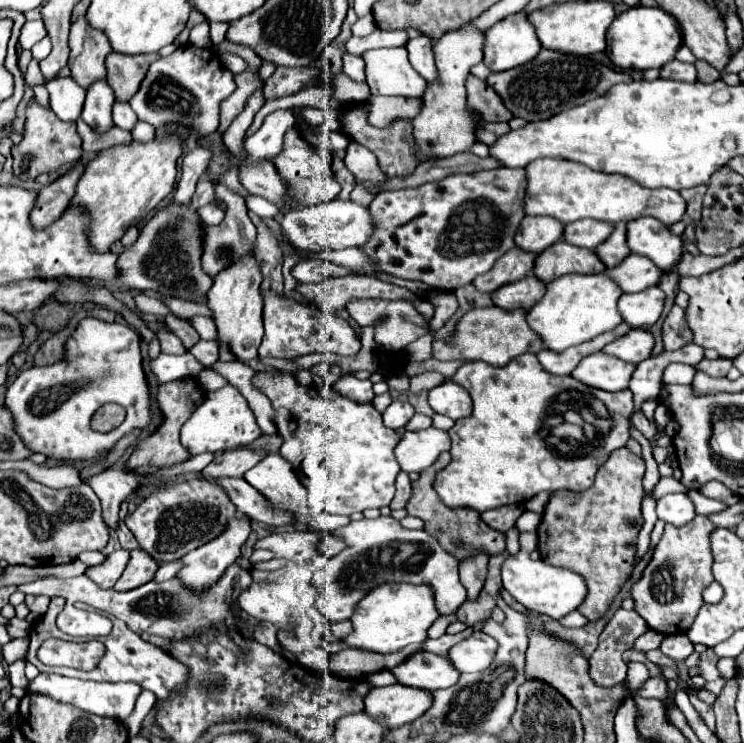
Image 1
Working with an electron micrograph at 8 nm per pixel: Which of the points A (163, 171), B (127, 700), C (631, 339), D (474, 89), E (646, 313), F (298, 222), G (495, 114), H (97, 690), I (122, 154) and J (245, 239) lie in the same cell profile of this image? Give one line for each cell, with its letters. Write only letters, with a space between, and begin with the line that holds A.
A I
B H
C
D G
E
F
J

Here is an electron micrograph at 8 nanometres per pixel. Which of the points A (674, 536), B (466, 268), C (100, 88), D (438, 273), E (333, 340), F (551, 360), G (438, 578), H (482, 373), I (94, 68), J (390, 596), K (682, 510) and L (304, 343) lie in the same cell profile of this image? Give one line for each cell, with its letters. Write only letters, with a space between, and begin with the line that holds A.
A
B D
C
E L
F
G
H
I
J
K

